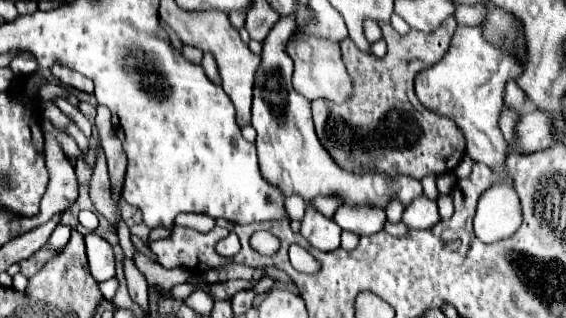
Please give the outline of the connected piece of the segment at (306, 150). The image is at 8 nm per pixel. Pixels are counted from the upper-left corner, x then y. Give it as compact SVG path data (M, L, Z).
M293 16L279 18L279 22L273 26L269 36L263 40L263 52L261 52L261 66L255 76L255 90L253 90L253 128L257 130L257 154L259 154L259 166L261 174L273 182L275 186L281 186L285 196L299 194L305 202L309 202L315 196L339 196L343 204L349 206L377 206L387 208L391 200L399 200L403 206L409 206L417 196L423 194L423 186L417 178L397 174L389 176L383 172L351 172L343 170L329 152L321 146L313 120L311 120L311 106L309 100L301 94L297 94L291 86L291 74L293 74L293 60L285 52L285 42L289 36L293 36L297 28L297 22Z

